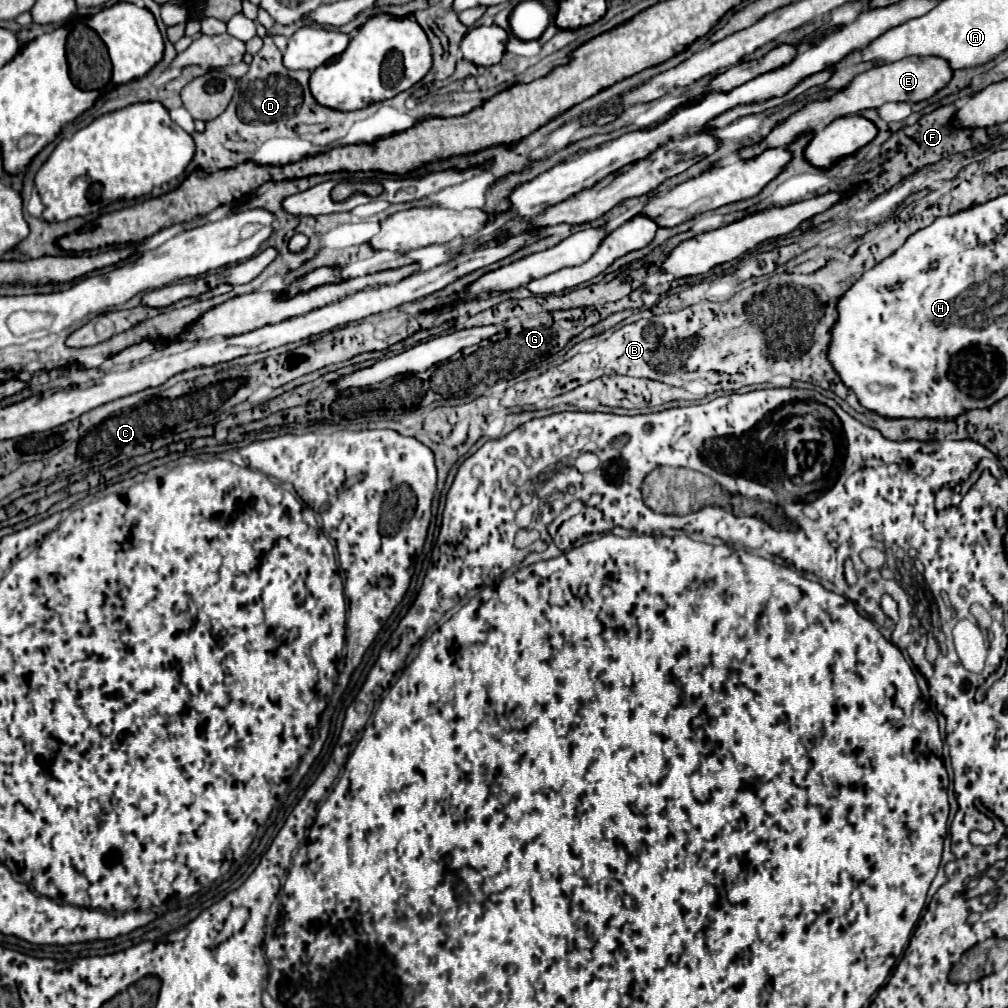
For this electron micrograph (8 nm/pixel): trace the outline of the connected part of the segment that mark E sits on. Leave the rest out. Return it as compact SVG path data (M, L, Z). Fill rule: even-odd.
M908 56L908 58L892 62L892 64L876 66L872 70L856 76L844 92L836 92L834 96L830 96L828 100L822 100L822 102L812 102L812 104L804 106L800 112L792 114L788 120L778 124L762 140L762 144L764 144L764 148L776 148L776 146L790 144L798 136L802 136L802 132L814 130L820 122L832 122L840 116L856 114L858 110L866 110L866 108L878 108L886 102L914 104L914 102L926 100L926 98L934 96L938 90L942 90L950 82L952 74L954 74L954 70L950 68L950 64L944 58L938 58L938 56L924 56L924 58L922 56Z

